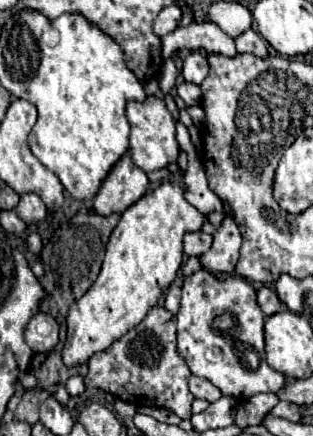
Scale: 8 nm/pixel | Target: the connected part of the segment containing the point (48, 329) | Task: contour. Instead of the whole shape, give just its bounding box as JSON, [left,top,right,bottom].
[24,312,58,352]

